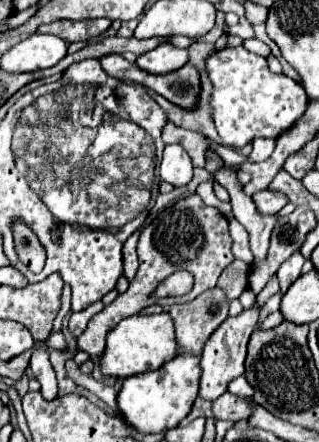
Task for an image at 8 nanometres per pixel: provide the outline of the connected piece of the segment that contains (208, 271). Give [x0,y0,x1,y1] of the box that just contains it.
[76,194,234,358]

